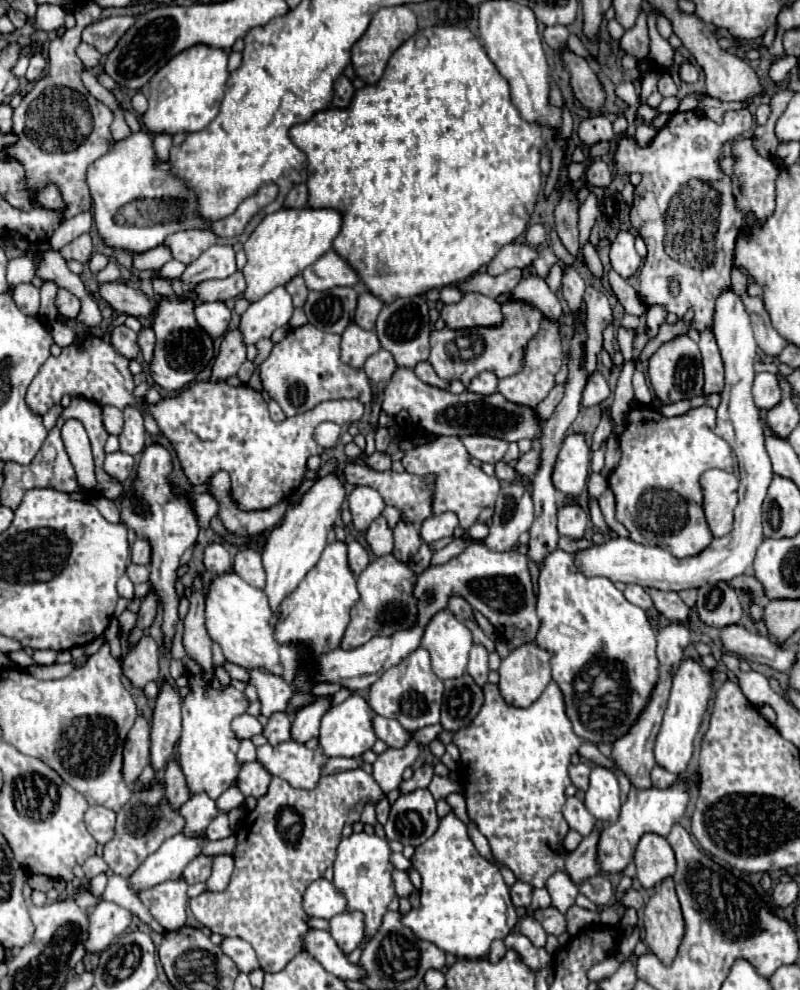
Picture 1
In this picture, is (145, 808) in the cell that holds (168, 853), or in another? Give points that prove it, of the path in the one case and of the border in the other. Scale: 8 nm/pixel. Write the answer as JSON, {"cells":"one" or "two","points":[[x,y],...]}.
{"cells":"two","points":[[127,879],[153,852],[156,852],[161,847],[165,840],[183,832]]}

